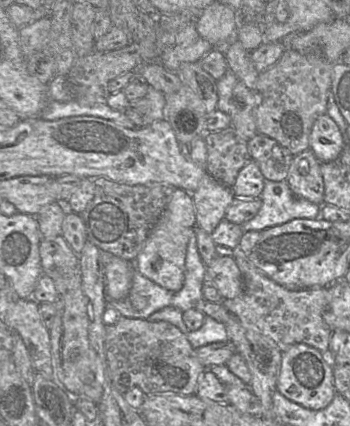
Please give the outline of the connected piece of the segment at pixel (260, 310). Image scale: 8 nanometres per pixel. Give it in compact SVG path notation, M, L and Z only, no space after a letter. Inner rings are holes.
M238 247L232 257L242 274L243 292L234 299L224 300L229 312L245 328L271 338L283 352L293 344L302 343L327 353L332 332L323 319L327 287L289 290L254 268Z

